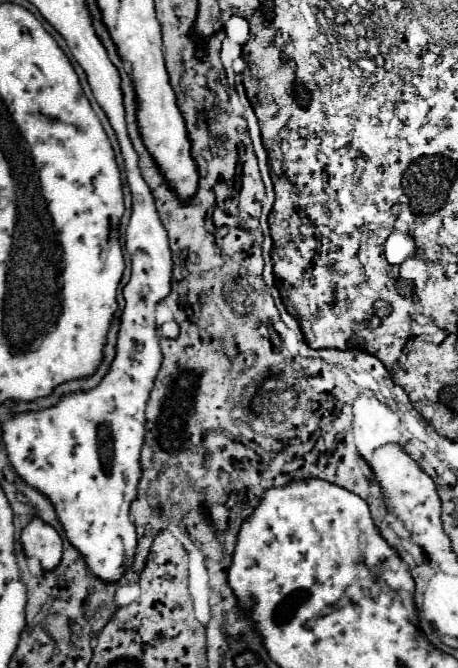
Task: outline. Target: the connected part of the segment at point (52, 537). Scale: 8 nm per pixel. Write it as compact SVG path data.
M33 517L25 525L21 533L21 543L27 557L37 557L43 569L55 569L61 561L61 537L39 517Z

